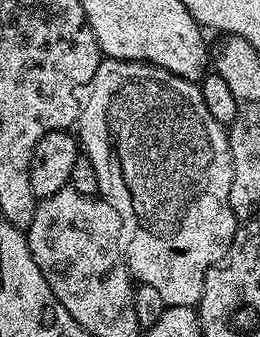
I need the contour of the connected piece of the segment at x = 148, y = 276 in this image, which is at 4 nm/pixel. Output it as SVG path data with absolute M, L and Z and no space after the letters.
M100 60L79 110L78 129L77 140L82 152L93 163L93 171L97 171L98 196L102 197L104 201L108 201L121 219L119 248L122 264L127 266L128 273L138 284L148 285L156 289L161 294L161 299L165 299L168 306L198 306L203 294L205 275L209 269L216 268L226 258L227 252L231 250L231 240L235 238L237 228L237 218L229 203L229 191L235 170L231 165L229 133L224 126L217 123L217 119L213 119L213 115L209 115L209 107L205 107L205 99L201 99L198 84L194 81L181 79L177 75L165 71L160 65L146 65L144 61Z

